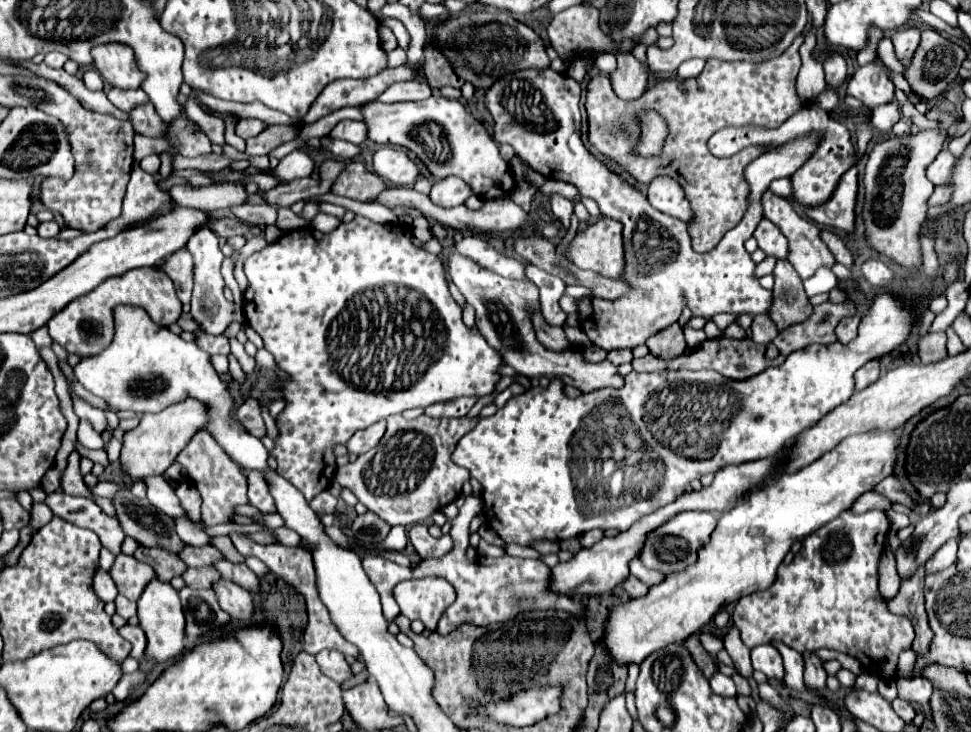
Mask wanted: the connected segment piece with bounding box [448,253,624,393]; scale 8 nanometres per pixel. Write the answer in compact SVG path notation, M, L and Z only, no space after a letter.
M458 253L450 255L448 261L448 277L454 281L454 285L460 289L460 293L466 297L468 305L474 307L476 311L476 329L480 329L480 335L504 357L504 363L514 367L516 373L528 377L528 379L560 379L564 385L572 385L580 389L582 393L596 391L602 387L622 387L624 379L618 373L616 365L612 365L608 359L600 363L590 363L584 359L582 349L568 347L564 353L556 353L552 349L544 349L534 335L528 309L540 311L539 293L534 283L530 281L514 281L514 279L504 279L468 257L462 257Z

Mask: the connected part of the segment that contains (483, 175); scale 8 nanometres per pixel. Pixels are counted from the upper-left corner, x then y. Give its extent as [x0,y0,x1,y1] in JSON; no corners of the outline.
[360,97,514,199]

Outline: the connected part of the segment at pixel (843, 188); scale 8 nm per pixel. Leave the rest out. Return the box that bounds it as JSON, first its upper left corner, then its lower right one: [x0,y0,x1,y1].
[804,165,858,233]

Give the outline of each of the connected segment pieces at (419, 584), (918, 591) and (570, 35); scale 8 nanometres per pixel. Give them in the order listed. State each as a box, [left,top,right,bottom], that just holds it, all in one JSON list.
[[394,577,454,631],[888,569,932,655],[548,5,660,71]]

